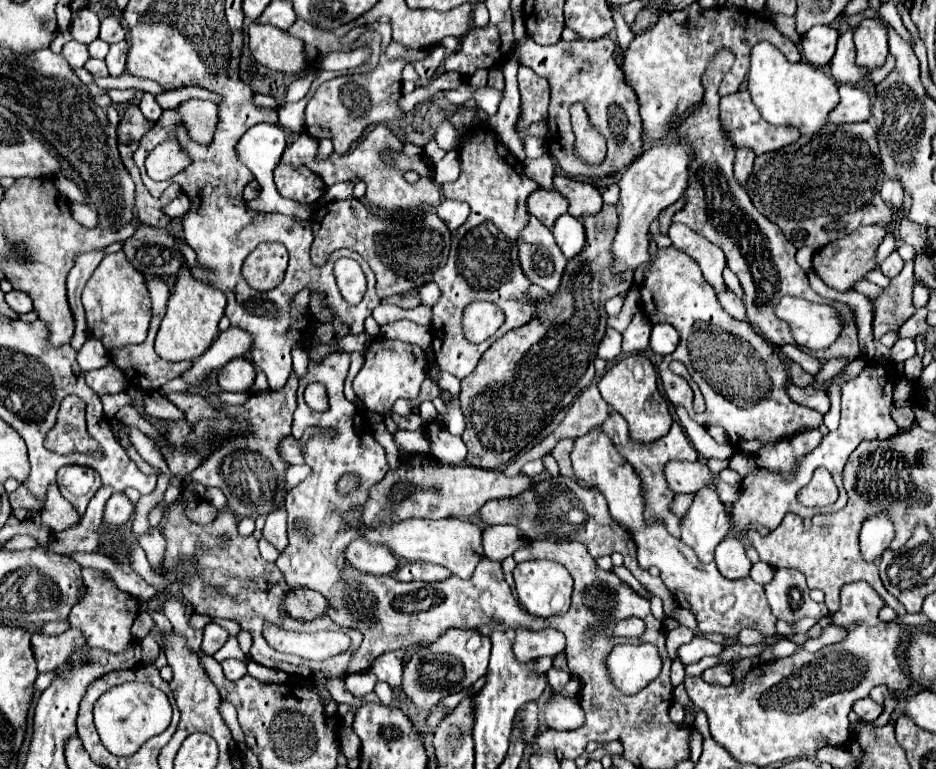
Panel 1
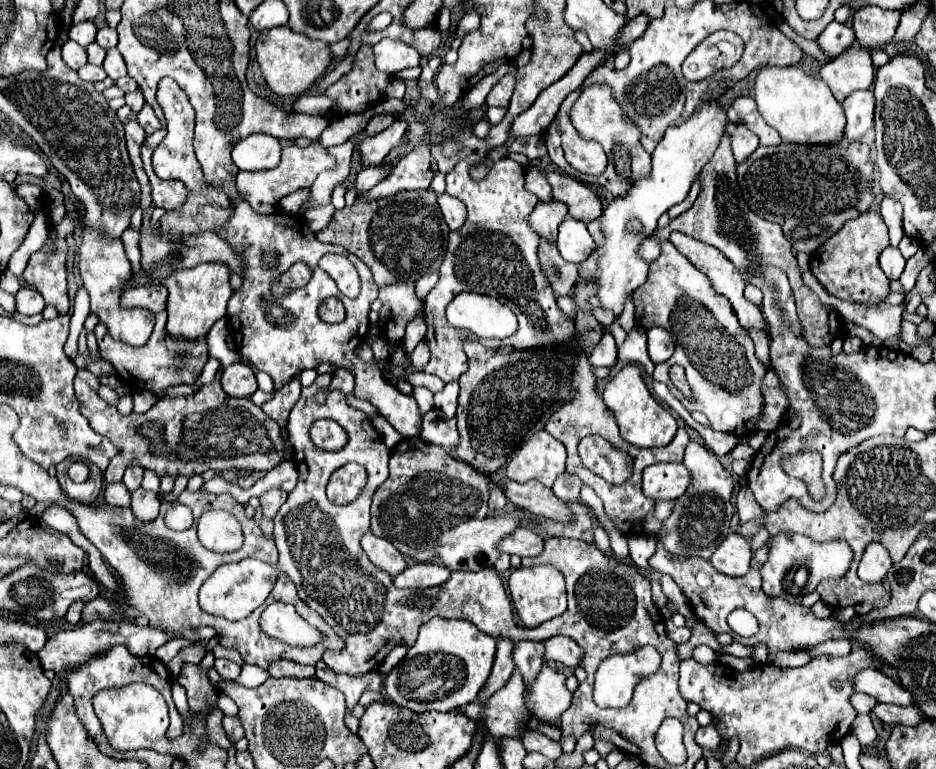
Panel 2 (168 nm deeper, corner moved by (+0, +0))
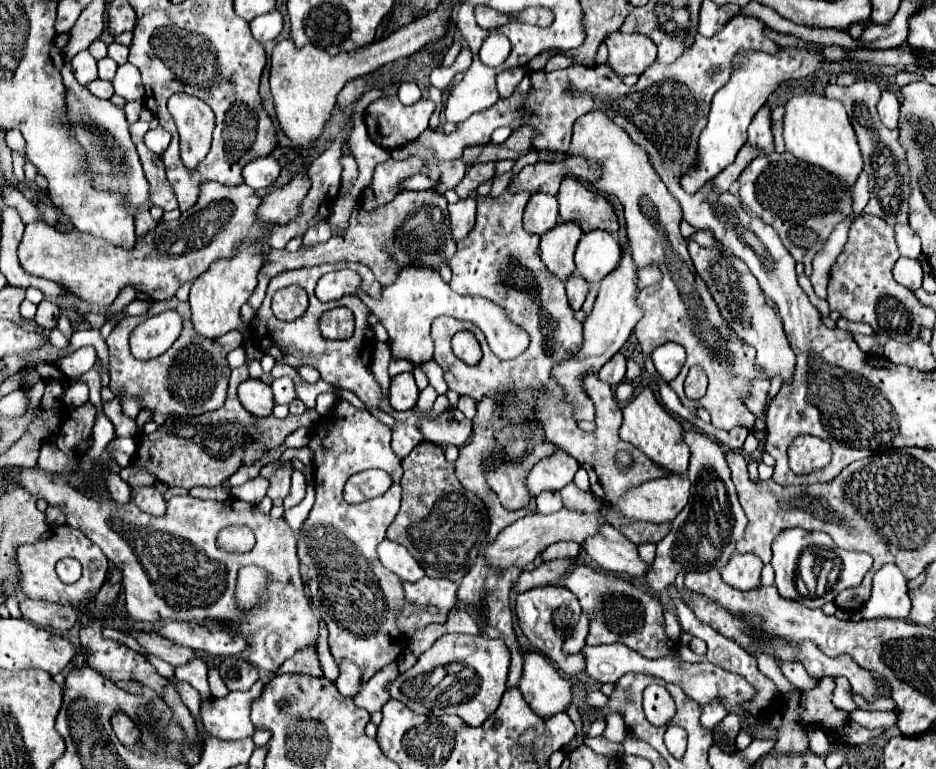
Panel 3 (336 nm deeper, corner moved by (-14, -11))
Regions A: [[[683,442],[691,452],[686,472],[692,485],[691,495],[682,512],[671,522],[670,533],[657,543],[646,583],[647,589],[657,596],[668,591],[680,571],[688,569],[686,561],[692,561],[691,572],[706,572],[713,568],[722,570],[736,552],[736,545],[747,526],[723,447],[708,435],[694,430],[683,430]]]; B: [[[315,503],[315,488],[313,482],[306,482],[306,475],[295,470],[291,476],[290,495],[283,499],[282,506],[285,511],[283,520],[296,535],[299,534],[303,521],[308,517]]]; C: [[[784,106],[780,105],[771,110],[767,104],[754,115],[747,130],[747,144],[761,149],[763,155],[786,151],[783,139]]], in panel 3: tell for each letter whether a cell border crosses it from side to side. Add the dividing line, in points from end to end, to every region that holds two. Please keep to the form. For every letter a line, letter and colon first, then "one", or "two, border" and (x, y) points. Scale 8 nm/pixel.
A: one
B: two, border (307, 483), (304, 495), (293, 506), (285, 510)
C: two, border (771, 110), (769, 116), (770, 129), (775, 149)

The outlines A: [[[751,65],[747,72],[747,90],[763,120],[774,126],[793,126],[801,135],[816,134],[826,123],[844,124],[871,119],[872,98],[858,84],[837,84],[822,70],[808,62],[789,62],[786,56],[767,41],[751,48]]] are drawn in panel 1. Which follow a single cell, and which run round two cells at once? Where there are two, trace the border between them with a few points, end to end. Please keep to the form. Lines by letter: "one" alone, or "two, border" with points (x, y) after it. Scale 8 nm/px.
A: two, border (839, 85), (837, 88), (838, 102), (827, 114), (827, 122)

